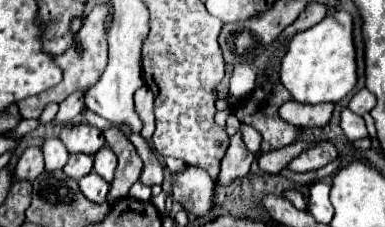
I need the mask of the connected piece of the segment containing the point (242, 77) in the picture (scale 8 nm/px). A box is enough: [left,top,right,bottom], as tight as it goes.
[231,63,255,97]

